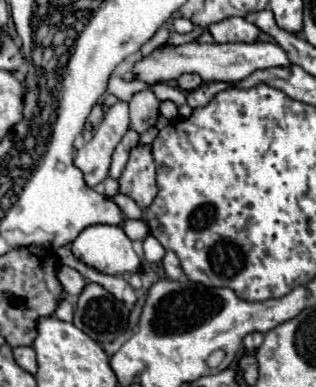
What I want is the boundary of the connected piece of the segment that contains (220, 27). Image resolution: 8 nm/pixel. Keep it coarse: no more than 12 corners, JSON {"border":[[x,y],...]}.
{"border":[[244,18],[212,24],[214,42],[256,42],[260,28]]}

